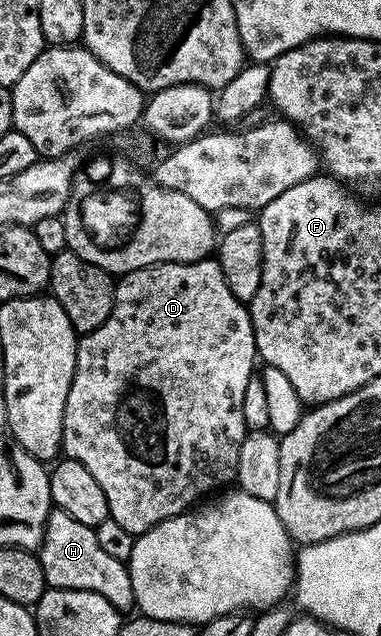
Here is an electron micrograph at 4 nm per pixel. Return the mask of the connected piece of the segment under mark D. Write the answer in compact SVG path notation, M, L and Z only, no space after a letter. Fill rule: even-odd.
M206 257L201 262L157 262L155 266L143 266L140 270L123 275L116 282L110 316L98 329L83 335L76 343L74 380L70 384L70 396L66 396L66 412L62 416L63 457L78 460L78 464L86 464L90 476L94 476L102 492L106 492L109 518L122 524L122 528L126 528L126 532L133 536L145 534L151 526L193 509L211 495L208 493L212 489L223 491L229 484L236 482L238 456L246 433L242 400L246 397L246 384L250 384L254 377L255 370L252 369L255 366L258 366L258 355L252 315L249 307L232 294L216 260Z

